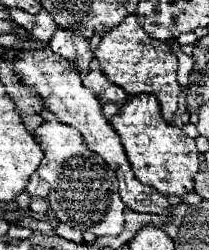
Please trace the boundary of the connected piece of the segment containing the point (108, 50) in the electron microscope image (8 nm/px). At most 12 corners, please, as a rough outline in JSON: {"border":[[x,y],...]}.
{"border":[[136,16],[104,34],[94,56],[130,97],[154,94],[172,122],[178,58]]}

